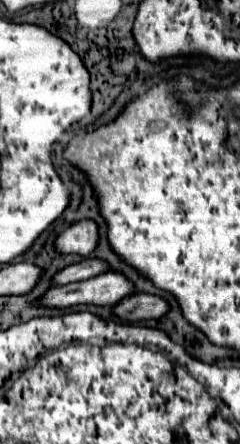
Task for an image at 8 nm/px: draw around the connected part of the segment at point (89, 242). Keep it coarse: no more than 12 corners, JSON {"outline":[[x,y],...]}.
{"outline":[[90,219],[74,221],[58,233],[60,255],[88,257],[98,243]]}

